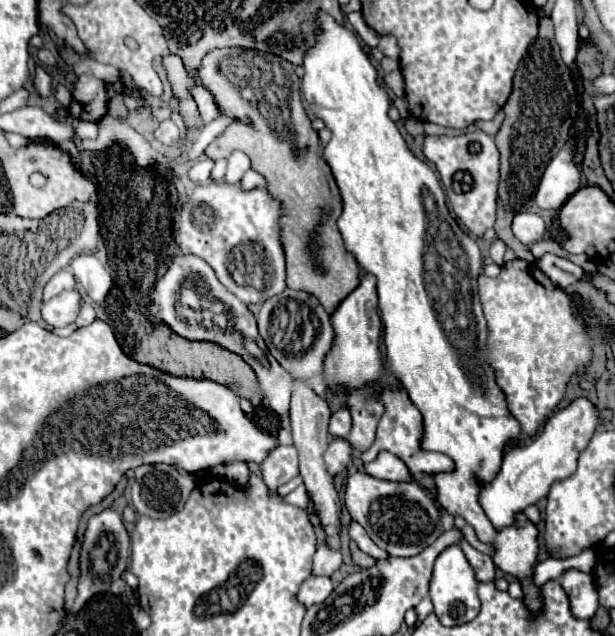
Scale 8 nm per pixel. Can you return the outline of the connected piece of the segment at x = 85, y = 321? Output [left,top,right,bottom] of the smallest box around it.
[76,302,96,328]

